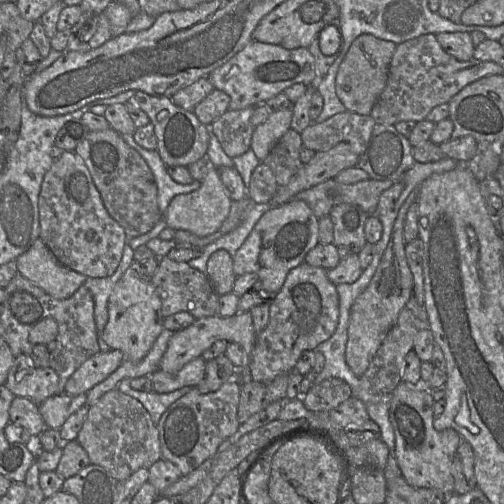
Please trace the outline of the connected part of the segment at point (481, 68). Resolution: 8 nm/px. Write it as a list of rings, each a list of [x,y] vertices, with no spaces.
[[[423,34],[396,45],[385,88],[369,115],[377,124],[385,125],[426,120],[434,107],[448,104],[465,86],[485,76],[497,74],[503,74],[499,64],[476,59],[459,61],[442,49],[435,34]]]

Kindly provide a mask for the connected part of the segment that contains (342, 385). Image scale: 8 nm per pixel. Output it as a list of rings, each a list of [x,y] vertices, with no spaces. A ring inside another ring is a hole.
[[[331,378],[313,385],[303,398],[312,412],[329,412],[351,396],[350,386],[341,379]]]

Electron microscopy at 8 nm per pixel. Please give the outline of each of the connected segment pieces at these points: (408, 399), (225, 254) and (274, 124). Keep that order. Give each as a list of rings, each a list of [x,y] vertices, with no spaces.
[[[400,381],[389,401],[389,420],[394,430],[394,457],[405,481],[415,488],[437,489],[447,496],[454,493],[452,461],[463,441],[452,428],[437,431],[433,427],[431,391],[424,385],[412,385]]]
[[[219,249],[211,254],[206,274],[219,296],[233,291],[236,275],[233,271],[233,257],[228,251]]]
[[[292,108],[274,111],[263,123],[254,127],[250,147],[261,162],[291,128],[292,117]]]

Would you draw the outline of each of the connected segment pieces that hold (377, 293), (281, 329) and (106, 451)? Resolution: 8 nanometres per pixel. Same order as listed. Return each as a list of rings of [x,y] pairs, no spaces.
[[[418,190],[412,191],[401,206],[380,264],[368,287],[357,297],[350,310],[345,361],[358,377],[365,373],[401,310],[413,296],[414,279],[405,255],[404,225],[409,207],[417,201]]]
[[[306,262],[291,269],[281,290],[269,303],[269,321],[267,326],[256,334],[256,340],[250,354],[249,369],[253,381],[272,382],[275,378],[294,370],[301,354],[307,350],[315,350],[319,344],[328,340],[335,332],[339,320],[339,296],[336,285],[332,283],[327,270],[314,267]]]
[[[115,388],[89,406],[89,412],[76,440],[87,452],[92,464],[105,468],[116,480],[124,481],[140,468],[149,469],[162,458],[157,425],[149,412],[137,399]]]

